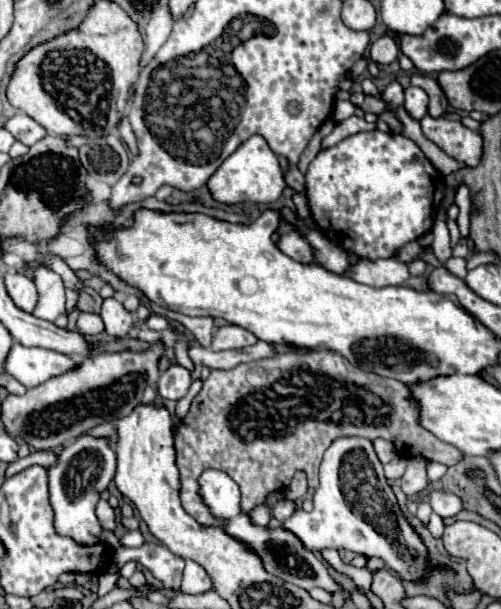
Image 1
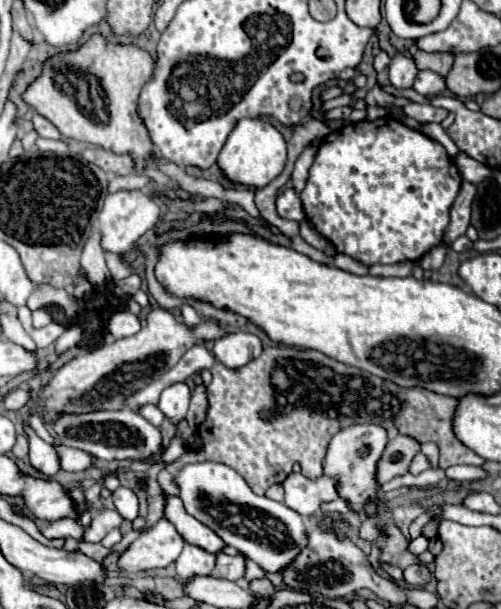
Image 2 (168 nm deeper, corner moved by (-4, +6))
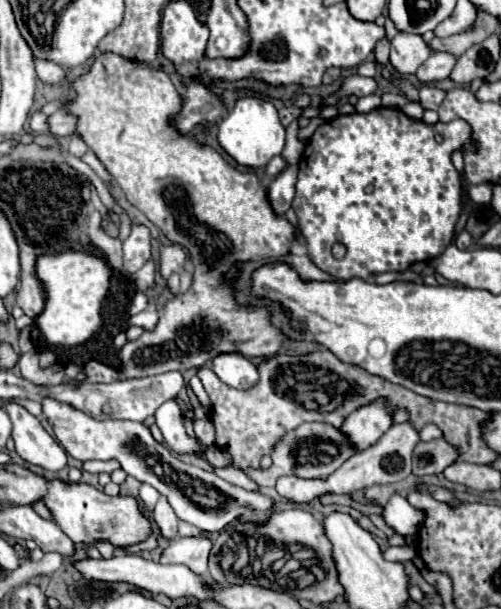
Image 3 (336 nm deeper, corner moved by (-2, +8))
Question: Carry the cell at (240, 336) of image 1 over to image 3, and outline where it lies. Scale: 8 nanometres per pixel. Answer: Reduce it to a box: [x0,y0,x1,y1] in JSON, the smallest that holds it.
[213,355,259,389]

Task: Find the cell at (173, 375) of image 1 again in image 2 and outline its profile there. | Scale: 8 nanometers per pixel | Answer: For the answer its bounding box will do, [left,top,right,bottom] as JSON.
[159,381,191,425]

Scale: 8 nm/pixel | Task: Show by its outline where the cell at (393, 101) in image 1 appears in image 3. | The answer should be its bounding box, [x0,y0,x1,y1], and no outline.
[391,31,431,75]

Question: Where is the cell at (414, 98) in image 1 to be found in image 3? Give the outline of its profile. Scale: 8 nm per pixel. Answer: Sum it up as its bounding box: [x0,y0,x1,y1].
[417,51,457,83]

